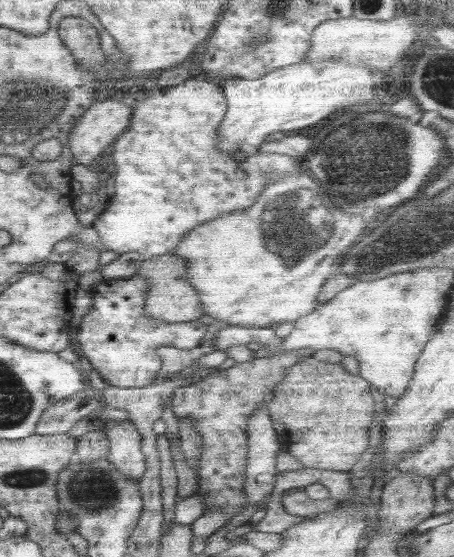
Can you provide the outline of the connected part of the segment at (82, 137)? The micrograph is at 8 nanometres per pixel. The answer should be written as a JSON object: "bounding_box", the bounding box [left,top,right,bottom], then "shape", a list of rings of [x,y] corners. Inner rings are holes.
{"bounding_box":[68,99,133,169],"shape":[[[107,99],[91,105],[87,112],[73,126],[68,136],[68,147],[74,157],[75,163],[85,169],[89,165],[95,164],[95,158],[100,154],[108,153],[116,139],[127,129],[132,119],[133,109],[125,105],[123,101]]]}

